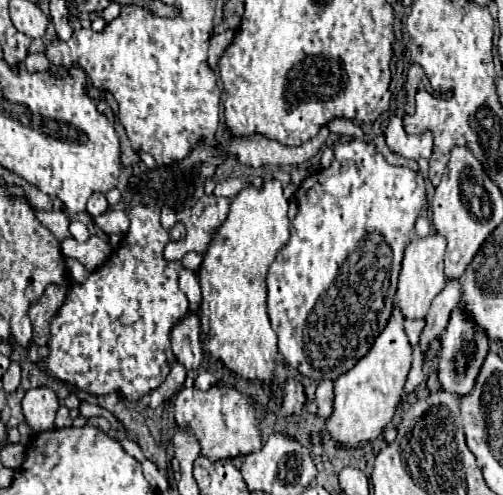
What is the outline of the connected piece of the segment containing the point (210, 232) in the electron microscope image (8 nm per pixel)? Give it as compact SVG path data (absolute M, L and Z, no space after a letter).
M204 195L198 199L198 203L192 209L182 209L182 211L174 211L170 207L162 207L161 209L161 225L166 230L170 230L177 222L184 223L186 227L186 235L180 241L170 241L164 249L164 258L168 261L181 260L183 256L190 252L196 251L200 255L206 253L206 249L210 247L218 227L226 221L228 217L228 209L230 209L230 199L228 197L216 197L216 195Z

